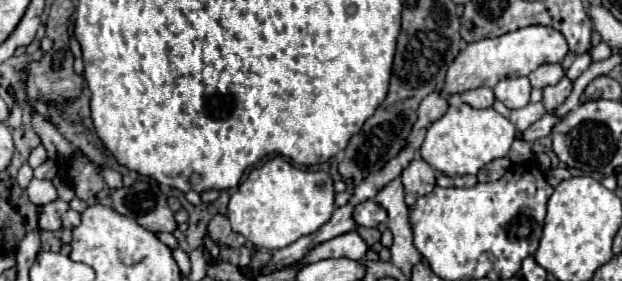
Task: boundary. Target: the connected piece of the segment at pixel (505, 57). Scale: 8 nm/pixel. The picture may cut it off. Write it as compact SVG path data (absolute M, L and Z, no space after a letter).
M527 26L509 34L503 34L499 38L483 38L477 42L467 44L457 58L451 62L445 82L441 86L443 96L463 94L473 88L493 88L499 80L515 78L515 76L529 76L537 66L561 62L563 56L569 52L567 40L561 32L555 32L555 28L547 26Z

